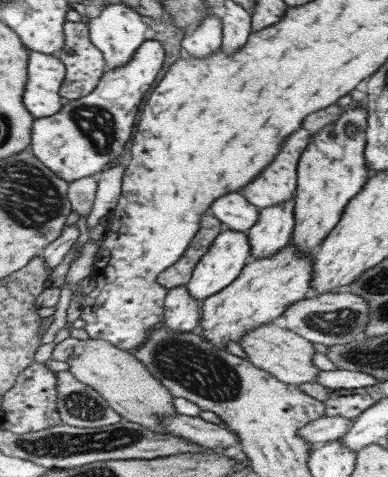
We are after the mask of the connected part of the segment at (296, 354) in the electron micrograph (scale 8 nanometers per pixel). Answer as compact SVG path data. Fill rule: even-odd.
M279 323L252 328L249 333L242 337L239 345L252 366L270 372L284 384L298 386L317 380L319 370L311 363L315 353L312 344L305 338L286 330Z

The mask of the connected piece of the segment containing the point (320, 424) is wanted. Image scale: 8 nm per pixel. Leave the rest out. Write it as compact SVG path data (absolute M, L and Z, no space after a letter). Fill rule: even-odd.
M323 416L305 424L303 428L297 430L297 435L309 441L313 446L318 446L329 440L341 438L349 430L352 420L341 416Z

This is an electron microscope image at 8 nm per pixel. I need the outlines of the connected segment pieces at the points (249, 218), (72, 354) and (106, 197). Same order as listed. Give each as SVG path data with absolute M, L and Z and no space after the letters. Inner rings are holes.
M238 192L217 198L208 210L224 228L237 232L246 232L257 222L258 208L249 204Z
M67 336L53 348L51 359L67 363L67 372L93 388L121 416L121 419L139 424L157 434L166 433L163 432L163 427L159 427L159 418L176 414L171 403L173 397L167 388L141 365L132 352L119 350L106 341L90 339L73 340L71 346L71 336Z
M116 165L101 170L96 182L96 191L89 214L82 221L82 228L99 226L97 220L105 216L116 204L120 195L123 167Z

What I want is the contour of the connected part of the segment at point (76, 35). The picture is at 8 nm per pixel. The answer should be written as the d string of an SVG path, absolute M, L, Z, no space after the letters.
M85 20L62 24L63 46L54 55L63 63L65 76L59 96L73 100L89 94L105 70L105 60L88 37Z

